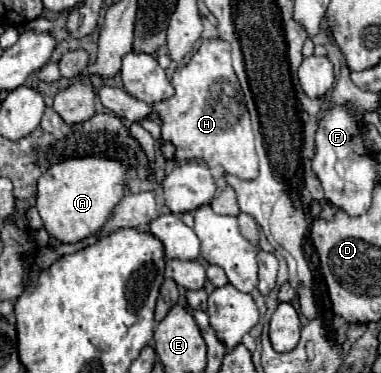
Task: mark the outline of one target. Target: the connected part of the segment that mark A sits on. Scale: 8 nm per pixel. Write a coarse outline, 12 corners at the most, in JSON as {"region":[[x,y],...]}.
{"region":[[95,156],[37,180],[49,236],[95,234],[125,194],[127,168]]}

